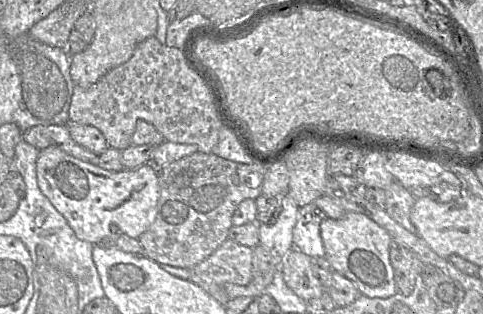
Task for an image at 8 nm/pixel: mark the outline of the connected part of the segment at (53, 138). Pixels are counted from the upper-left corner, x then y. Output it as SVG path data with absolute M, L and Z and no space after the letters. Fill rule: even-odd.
M65 124L31 127L22 132L22 140L39 151L53 146L82 161L98 164L99 155L77 144Z

